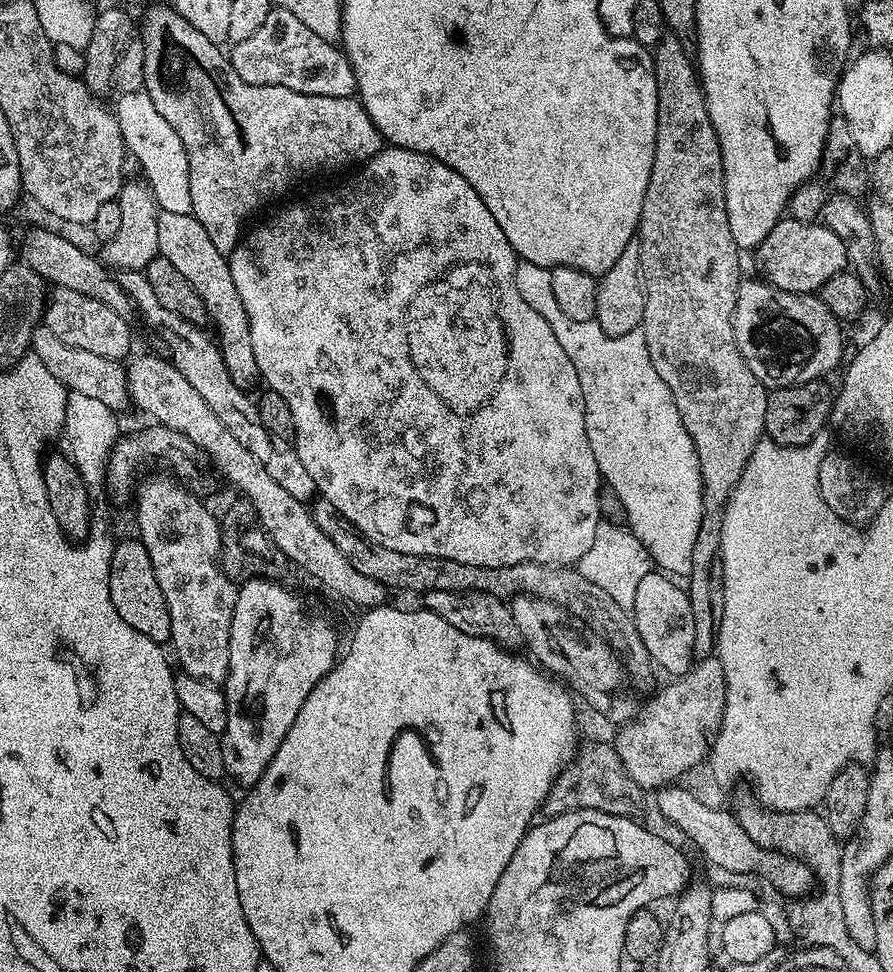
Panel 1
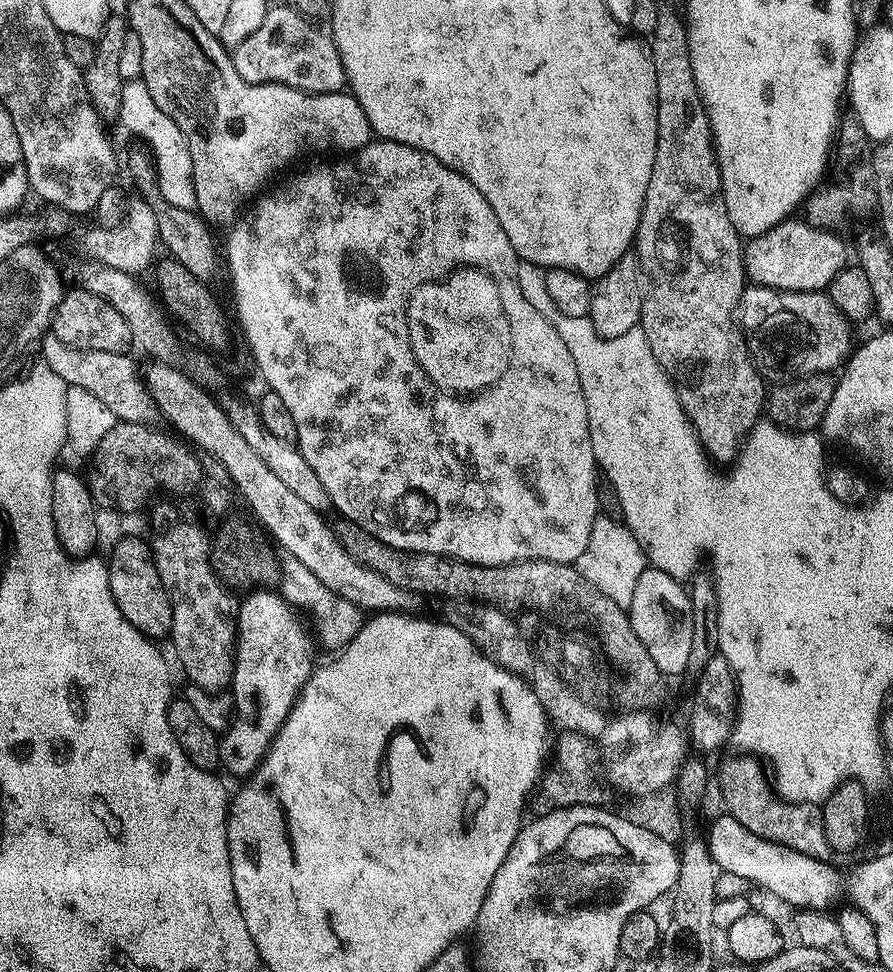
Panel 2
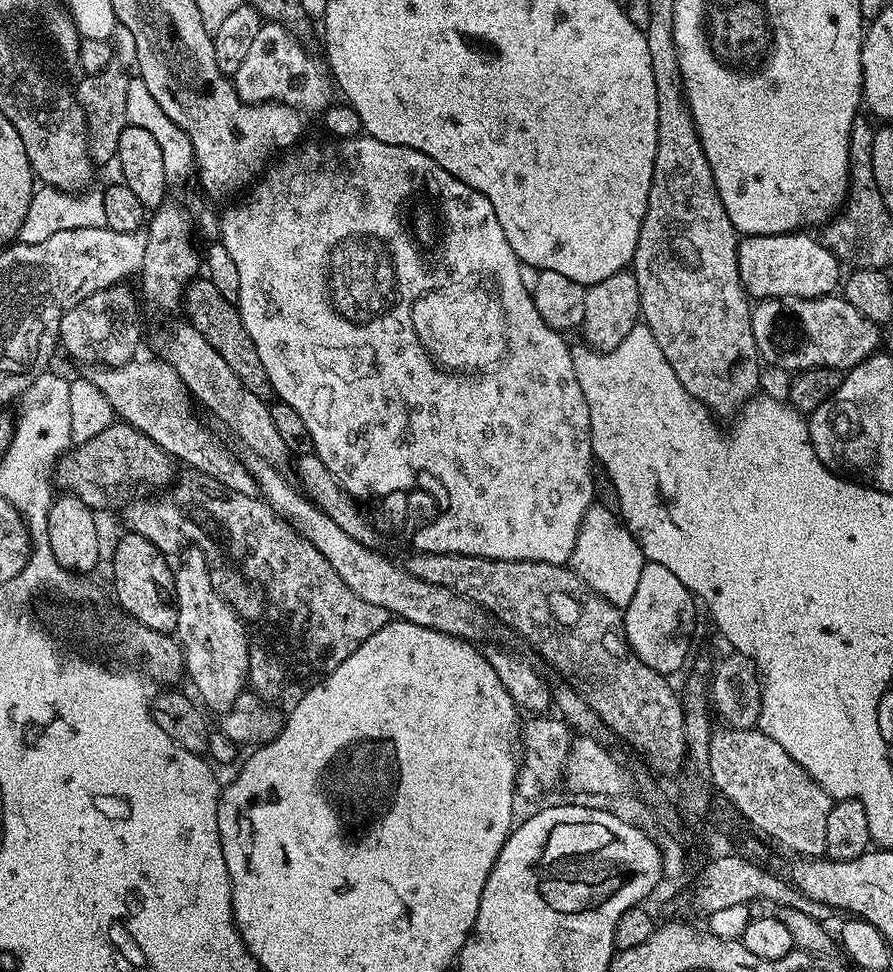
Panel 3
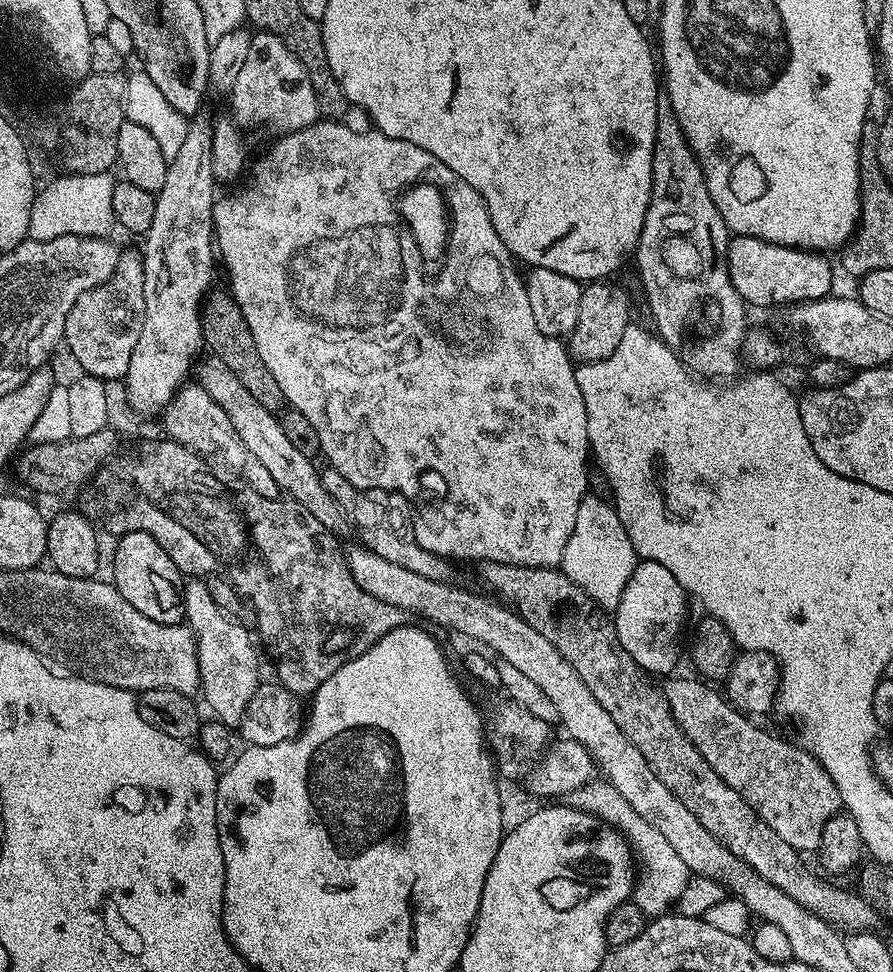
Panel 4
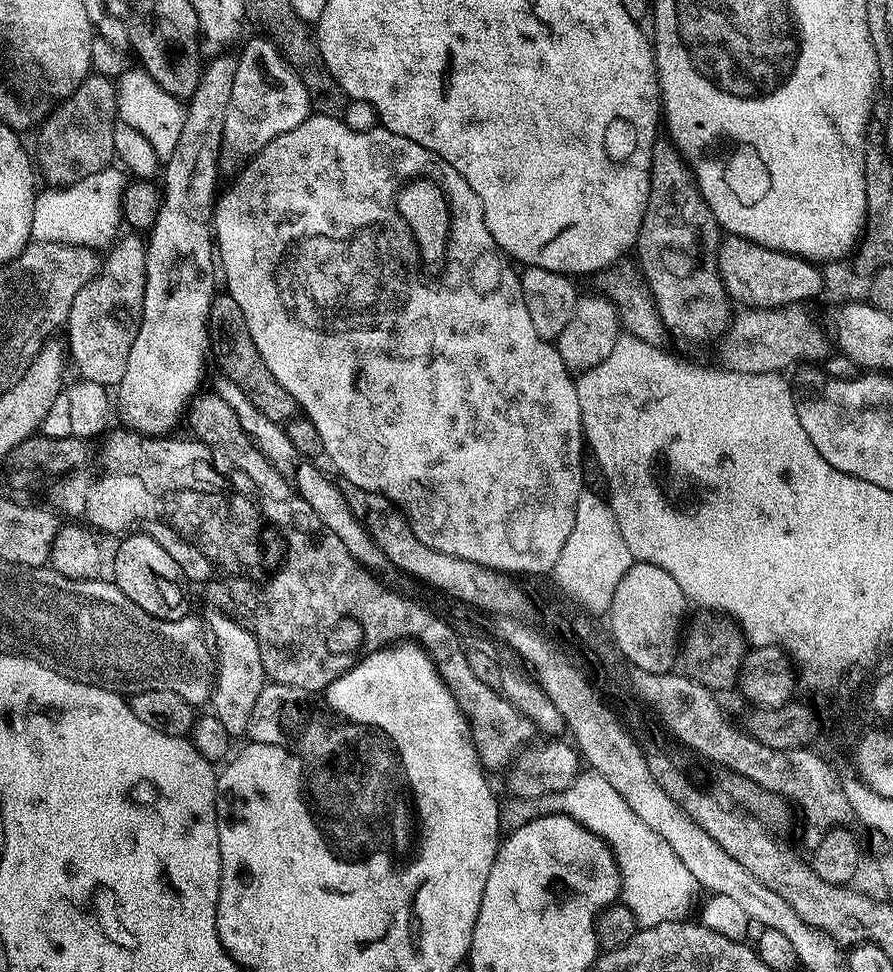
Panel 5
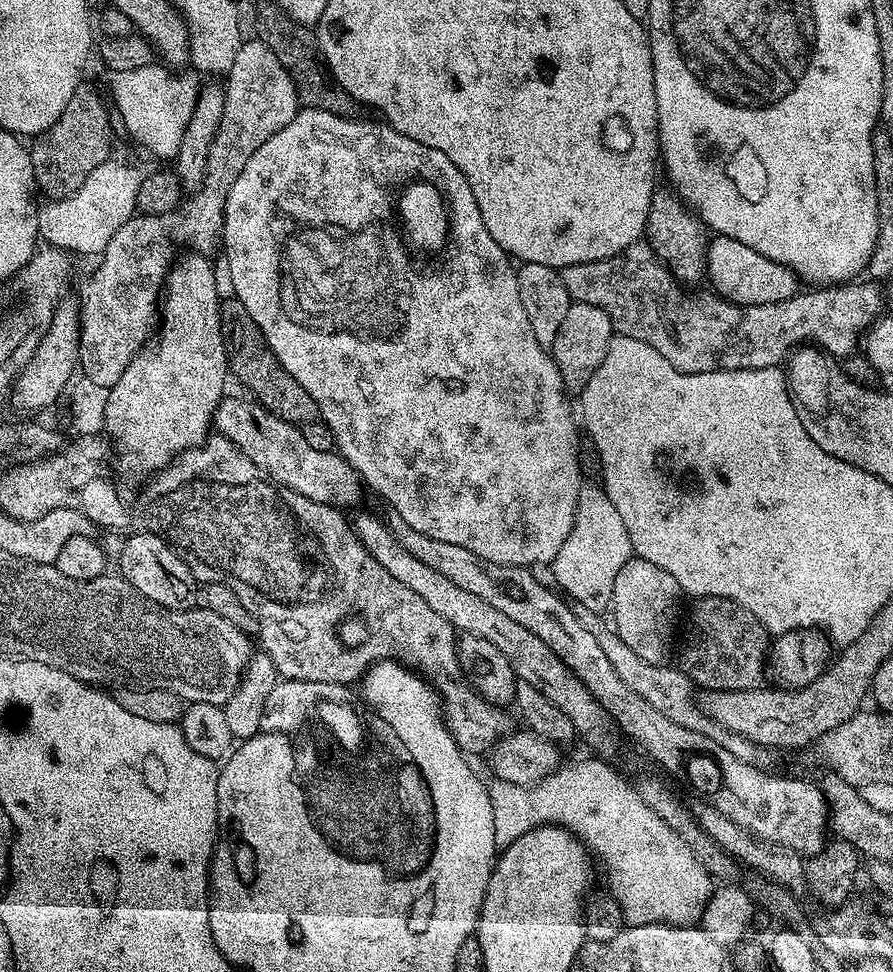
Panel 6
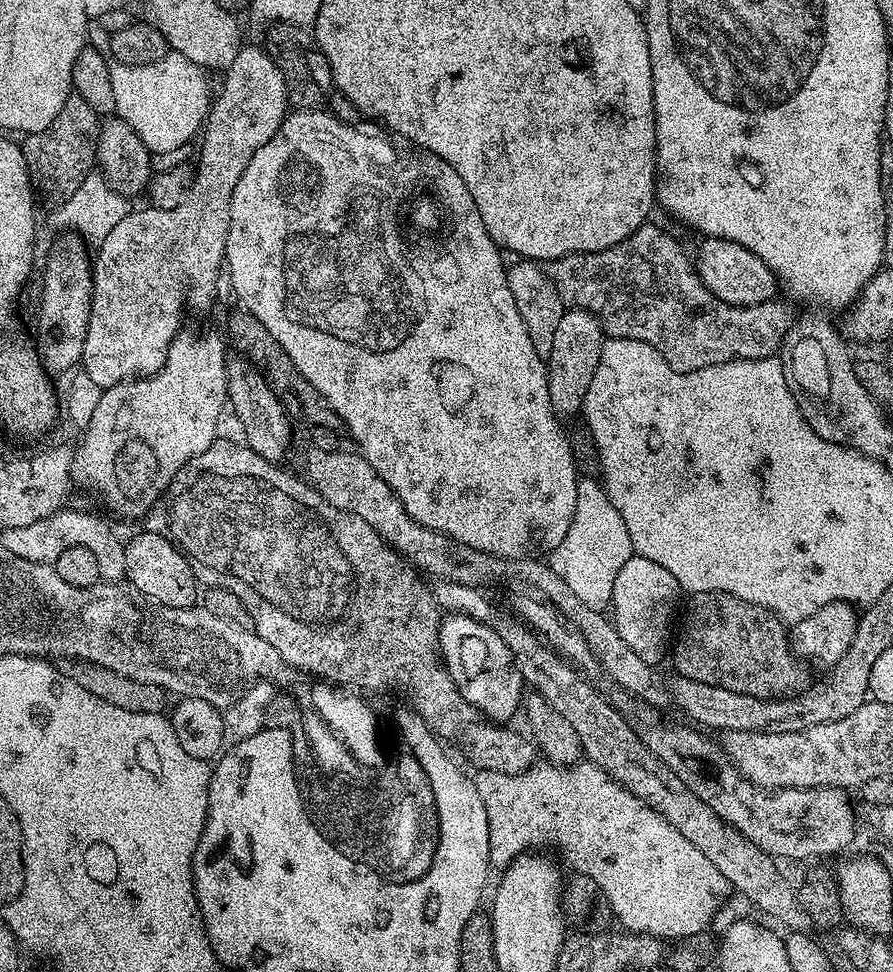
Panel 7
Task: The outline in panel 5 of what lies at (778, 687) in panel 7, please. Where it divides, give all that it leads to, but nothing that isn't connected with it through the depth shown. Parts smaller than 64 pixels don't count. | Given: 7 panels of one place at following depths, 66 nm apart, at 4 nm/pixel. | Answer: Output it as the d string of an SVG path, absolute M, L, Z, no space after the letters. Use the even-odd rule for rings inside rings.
M700 610L697 613L692 625L690 620L682 636L683 675L713 690L732 687L735 689L746 655L744 631L731 616L723 612Z

